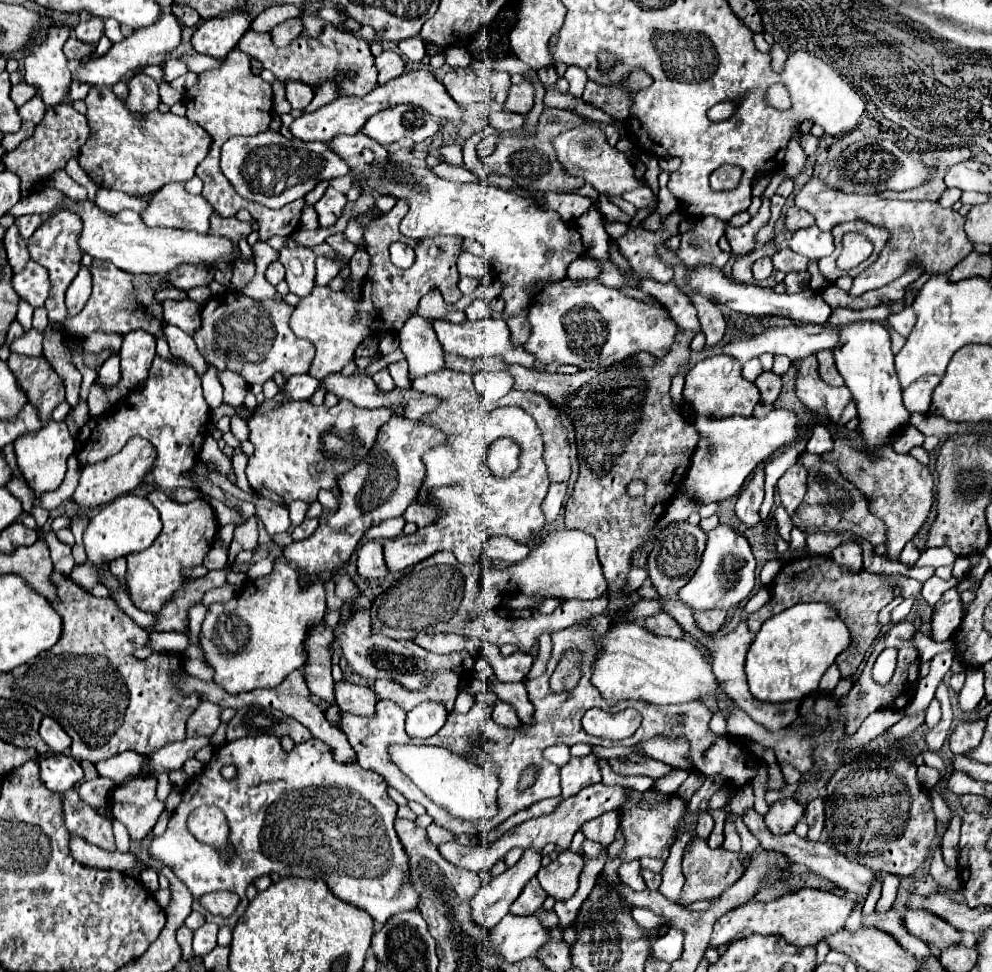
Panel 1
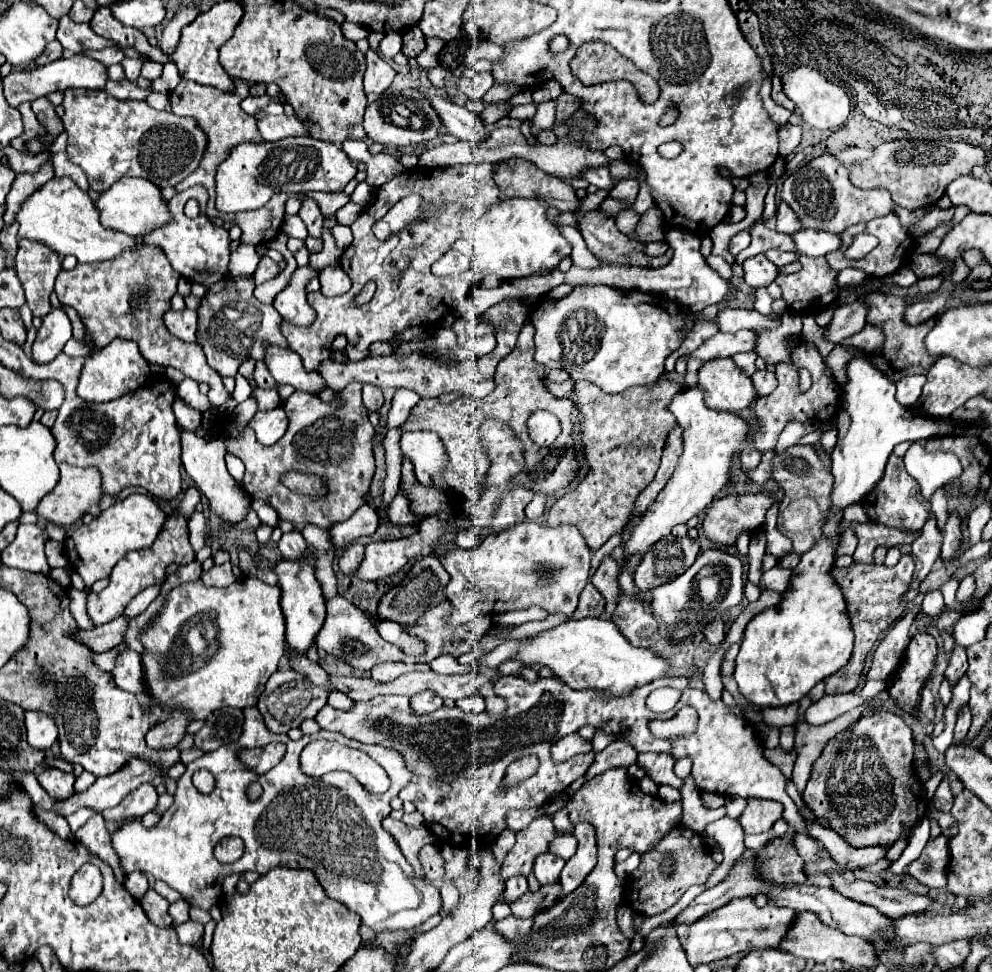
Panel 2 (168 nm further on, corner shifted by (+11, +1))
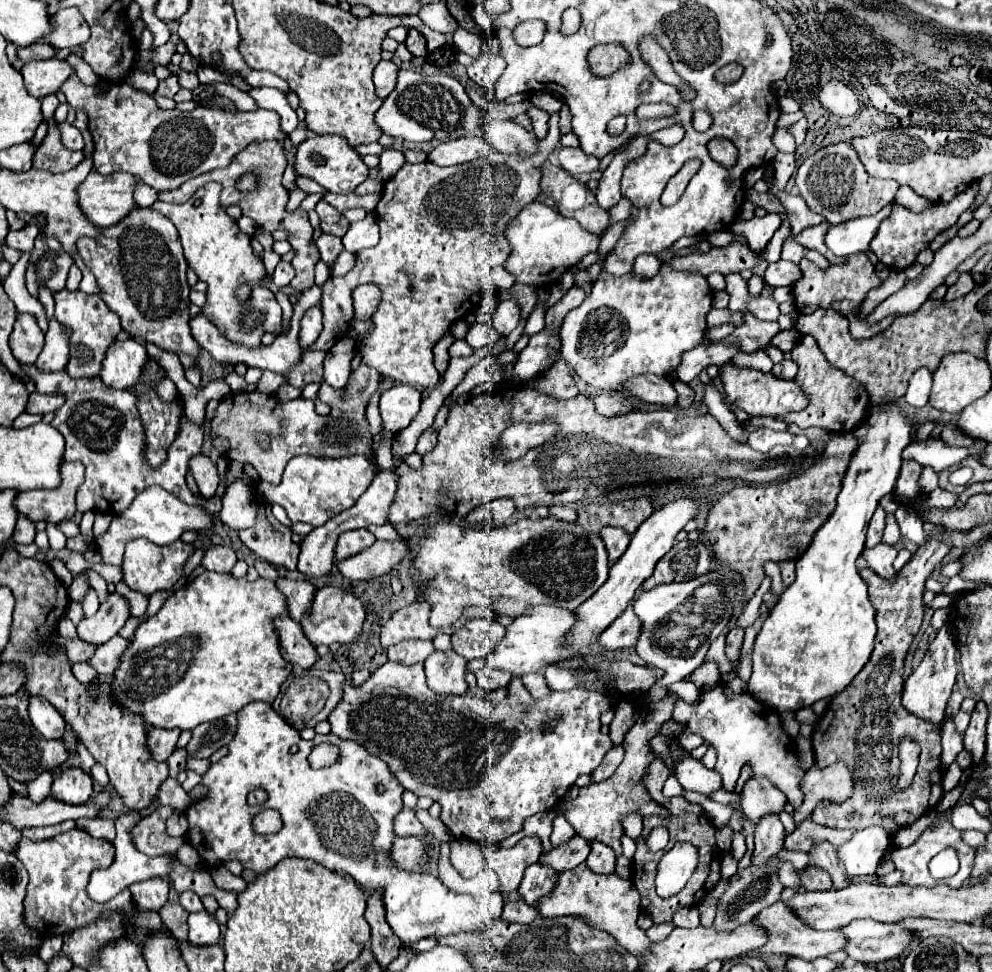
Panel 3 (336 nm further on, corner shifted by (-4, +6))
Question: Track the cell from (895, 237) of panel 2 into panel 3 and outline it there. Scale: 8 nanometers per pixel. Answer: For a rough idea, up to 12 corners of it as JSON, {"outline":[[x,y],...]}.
{"outline":[[975,198],[911,212],[893,204],[871,242],[879,262],[905,270]]}

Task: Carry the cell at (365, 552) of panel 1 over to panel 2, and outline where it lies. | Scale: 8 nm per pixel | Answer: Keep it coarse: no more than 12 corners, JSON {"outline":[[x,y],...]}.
{"outline":[[352,543],[342,551],[340,571],[354,575],[364,559],[364,545]]}

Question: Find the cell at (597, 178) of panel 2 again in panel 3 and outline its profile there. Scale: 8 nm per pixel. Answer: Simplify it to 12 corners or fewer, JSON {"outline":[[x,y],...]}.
{"outline":[[559,146],[557,160],[573,176],[599,170],[581,148]]}

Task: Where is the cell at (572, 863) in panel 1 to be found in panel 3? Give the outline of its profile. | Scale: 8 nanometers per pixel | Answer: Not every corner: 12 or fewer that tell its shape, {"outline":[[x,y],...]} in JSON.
{"outline":[[573,836],[543,852],[539,864],[563,872],[585,862],[589,842]]}

